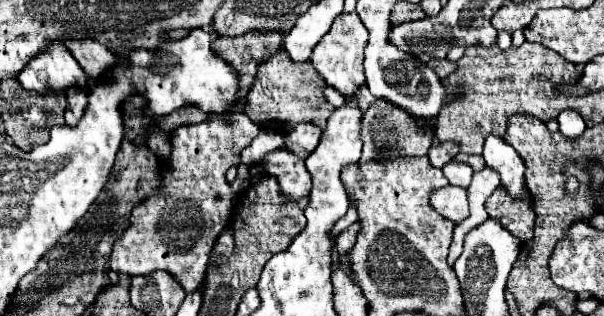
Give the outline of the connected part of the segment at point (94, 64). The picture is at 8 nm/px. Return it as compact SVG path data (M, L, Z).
M64 39L64 43L66 43L68 51L72 53L72 57L80 63L84 73L90 75L92 81L96 81L102 73L106 73L118 61L118 57L98 41L92 41L92 39Z

